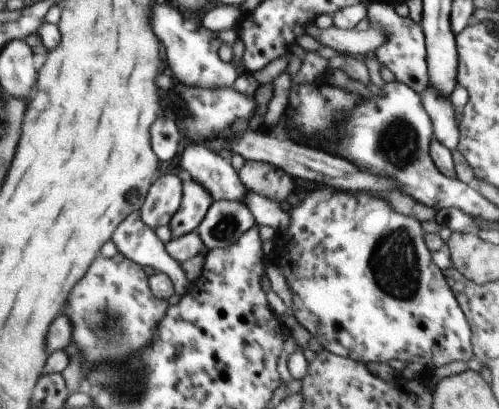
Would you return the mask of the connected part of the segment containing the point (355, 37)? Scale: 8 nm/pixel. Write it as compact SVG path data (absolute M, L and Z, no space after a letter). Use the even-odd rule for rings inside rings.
M334 25L322 29L320 38L316 39L321 45L330 47L337 53L364 58L368 52L374 52L385 39L385 34L379 29L367 28L364 31L339 29Z

